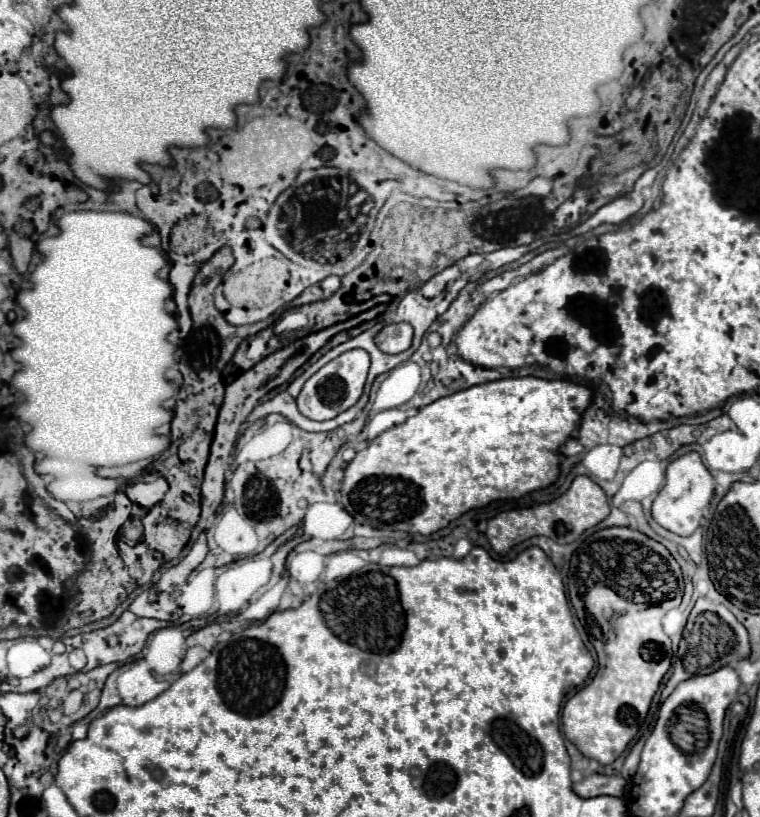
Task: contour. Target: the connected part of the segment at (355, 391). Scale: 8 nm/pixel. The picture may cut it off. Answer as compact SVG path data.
M364 349L348 351L340 357L336 357L334 361L324 365L316 375L312 375L306 381L306 385L302 387L302 391L298 395L300 413L314 421L328 421L328 419L334 419L336 415L340 415L342 411L350 409L362 397L368 369L370 369L370 355Z

